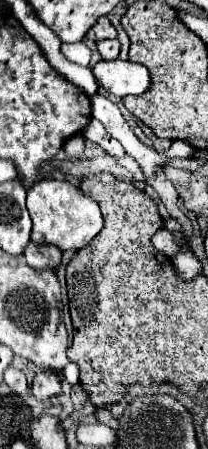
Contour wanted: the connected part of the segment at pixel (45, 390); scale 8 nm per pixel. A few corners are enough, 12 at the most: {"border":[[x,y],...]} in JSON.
{"border":[[40,371],[32,393],[46,401],[62,391],[58,371]]}

